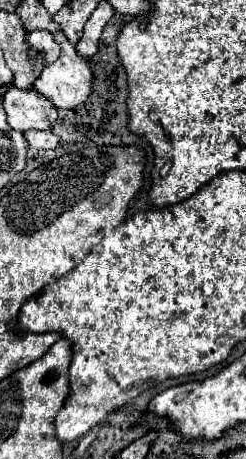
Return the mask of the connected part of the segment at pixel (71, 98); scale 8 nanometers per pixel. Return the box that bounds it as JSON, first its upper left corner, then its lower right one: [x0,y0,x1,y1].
[35,31,93,109]

